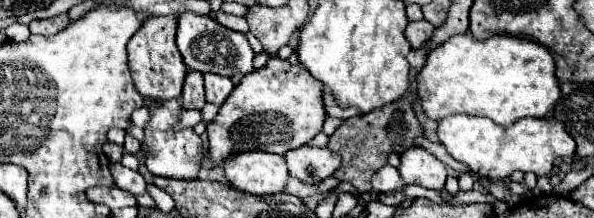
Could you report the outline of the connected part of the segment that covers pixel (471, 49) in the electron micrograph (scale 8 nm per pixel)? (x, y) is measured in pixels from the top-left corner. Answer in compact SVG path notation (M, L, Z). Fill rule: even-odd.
M464 33L454 35L452 39L430 51L422 71L418 71L416 75L418 97L424 113L434 121L440 121L454 113L466 113L488 117L502 127L510 127L522 117L546 117L554 109L560 99L560 83L554 71L556 63L552 53L534 41L516 39L510 35L494 35L486 41L478 41L470 33Z

